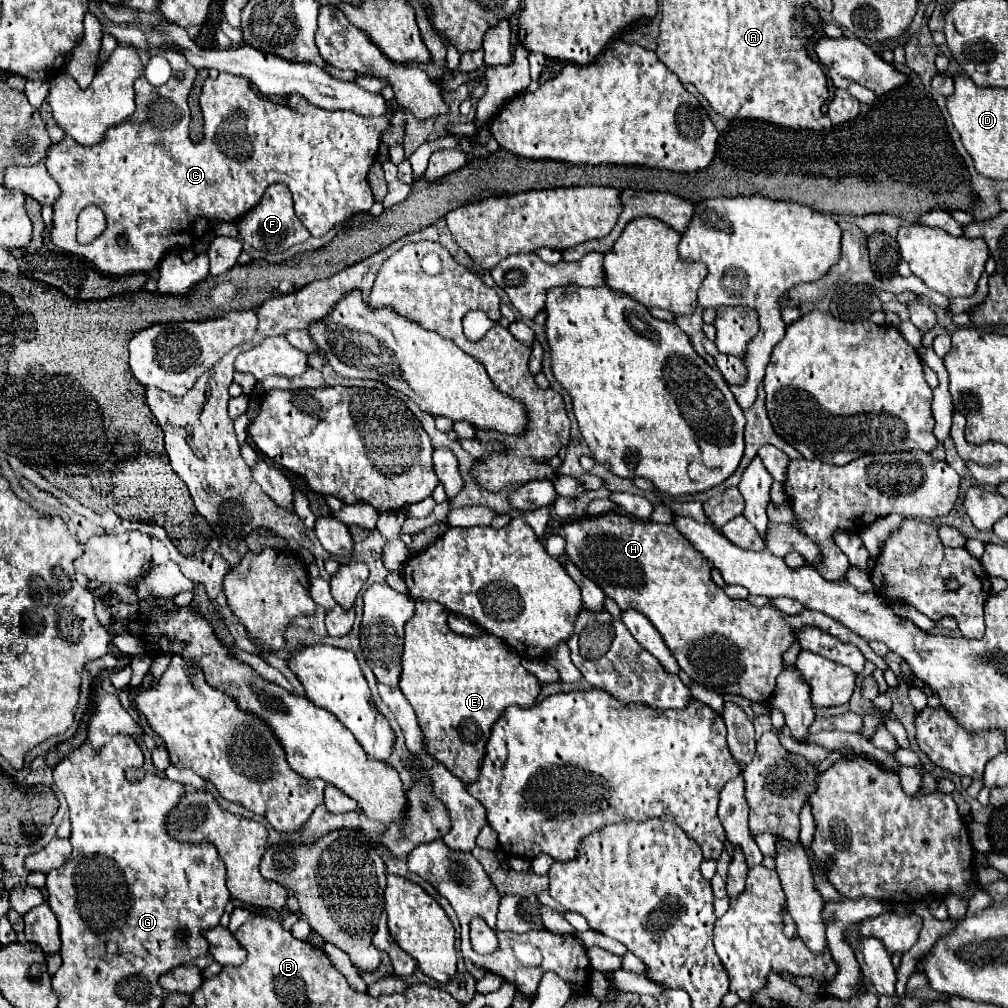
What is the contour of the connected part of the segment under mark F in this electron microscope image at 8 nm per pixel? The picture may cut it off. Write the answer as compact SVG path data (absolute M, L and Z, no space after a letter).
M272 184L266 190L266 196L258 204L258 208L248 212L238 222L238 232L240 232L240 240L244 240L252 248L264 250L264 252L284 252L284 250L292 248L294 244L302 244L310 238L310 232L304 228L304 224L294 214L292 194L286 188L286 184Z

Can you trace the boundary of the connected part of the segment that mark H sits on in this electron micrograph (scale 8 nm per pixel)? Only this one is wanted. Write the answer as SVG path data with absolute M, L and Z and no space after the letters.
M606 512L600 516L584 516L580 520L568 522L560 528L554 528L552 534L558 534L566 540L566 554L568 558L578 566L578 570L594 580L608 598L612 598L622 612L636 610L644 614L650 624L660 632L666 646L678 660L680 668L700 686L714 690L718 694L738 694L750 702L766 702L770 700L776 678L782 672L782 654L792 646L794 634L790 628L798 628L798 624L814 624L838 640L850 642L864 652L864 658L874 662L878 670L886 672L888 664L884 658L872 652L868 642L854 634L850 628L842 626L838 620L814 612L804 610L798 616L786 616L770 606L756 608L748 600L734 600L726 596L722 588L718 588L710 578L710 566L702 556L694 552L694 548L686 548L686 540L678 536L678 530L672 524L652 524L652 522L640 522L630 520L628 516L620 516L616 512Z

